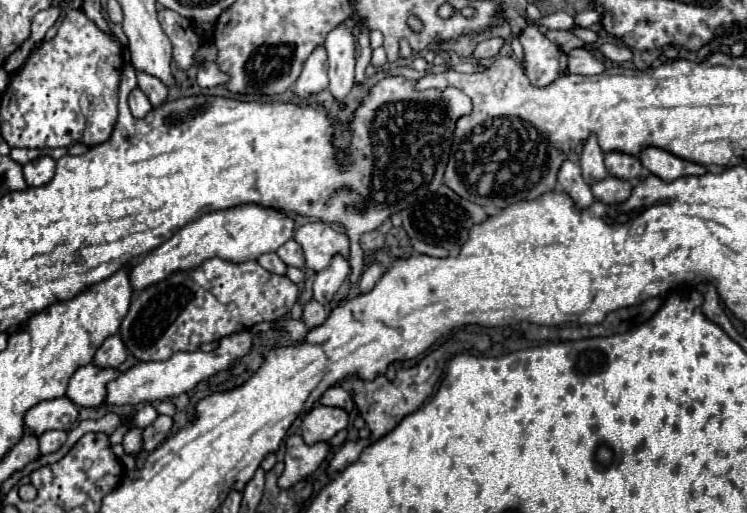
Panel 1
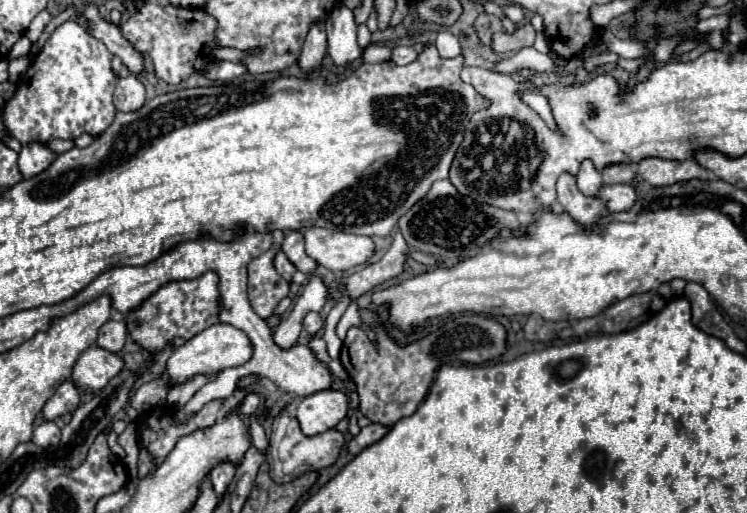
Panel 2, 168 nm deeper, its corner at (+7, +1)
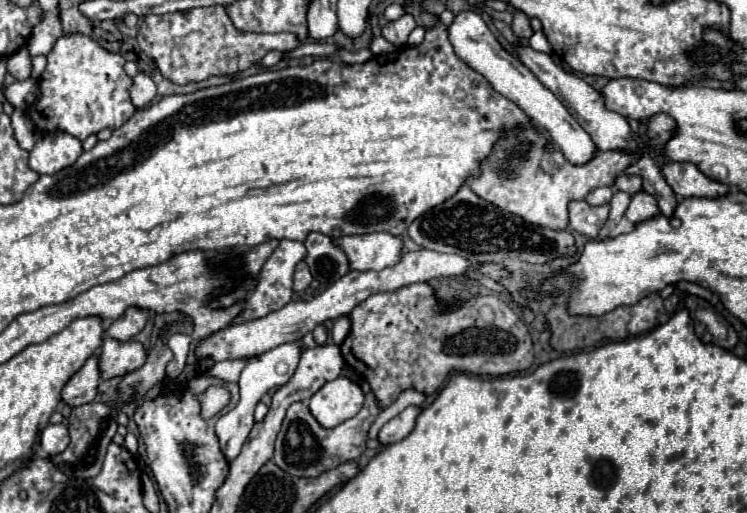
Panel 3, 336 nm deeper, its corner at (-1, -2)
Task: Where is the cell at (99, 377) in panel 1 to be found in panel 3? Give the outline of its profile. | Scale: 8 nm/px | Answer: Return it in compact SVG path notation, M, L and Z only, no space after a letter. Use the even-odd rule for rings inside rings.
M104 339L104 345L100 349L100 375L102 379L112 379L126 375L138 367L144 365L146 361L146 351L138 341L114 341L114 339Z

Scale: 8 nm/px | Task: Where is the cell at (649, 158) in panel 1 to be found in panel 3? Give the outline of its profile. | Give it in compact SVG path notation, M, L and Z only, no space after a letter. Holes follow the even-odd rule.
M666 161L660 169L678 197L718 197L728 191L728 185L712 181L694 163Z

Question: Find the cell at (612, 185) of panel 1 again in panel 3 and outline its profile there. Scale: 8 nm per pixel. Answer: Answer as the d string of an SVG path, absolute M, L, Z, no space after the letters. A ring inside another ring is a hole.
M640 191L640 193L636 193L636 195L632 197L630 207L628 207L628 211L626 211L626 219L630 219L632 223L638 223L638 221L650 219L650 217L656 215L656 213L658 213L658 205L656 205L654 197Z

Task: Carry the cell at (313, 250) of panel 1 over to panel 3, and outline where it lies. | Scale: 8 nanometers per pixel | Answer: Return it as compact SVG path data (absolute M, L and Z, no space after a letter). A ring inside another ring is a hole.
M368 233L368 235L348 235L334 239L356 271L380 271L394 265L402 253L402 239L390 237L390 233Z

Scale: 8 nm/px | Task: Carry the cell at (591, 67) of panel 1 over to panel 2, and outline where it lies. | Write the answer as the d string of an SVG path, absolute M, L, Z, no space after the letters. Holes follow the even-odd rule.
M530 46L530 48L522 48L520 52L516 52L516 56L512 56L510 60L500 60L494 66L494 70L498 70L498 72L514 72L518 68L530 68L530 70L544 72L544 70L562 68L562 66L566 66L564 58L560 58L560 62L554 62L548 54L540 54L538 50L534 50Z

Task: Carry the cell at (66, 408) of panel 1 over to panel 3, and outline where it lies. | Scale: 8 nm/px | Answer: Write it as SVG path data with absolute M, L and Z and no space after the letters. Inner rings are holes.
M92 355L84 367L70 377L70 381L62 389L62 401L70 407L78 407L84 403L92 403L96 397L96 387L100 381L98 357Z

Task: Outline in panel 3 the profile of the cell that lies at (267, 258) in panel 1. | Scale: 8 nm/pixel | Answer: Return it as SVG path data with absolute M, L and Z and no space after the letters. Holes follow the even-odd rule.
M300 261L300 263L296 265L296 271L294 271L294 291L296 291L296 293L304 291L304 289L310 285L310 281L312 281L312 275L310 275L310 271L308 271L308 265L306 265L304 261Z

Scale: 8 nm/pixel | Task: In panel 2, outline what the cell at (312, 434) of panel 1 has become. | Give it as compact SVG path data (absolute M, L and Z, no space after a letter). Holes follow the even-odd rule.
M320 390L318 394L304 396L298 404L296 418L300 422L300 428L304 434L314 436L322 434L330 428L336 428L336 424L346 416L348 412L348 396L340 390Z

